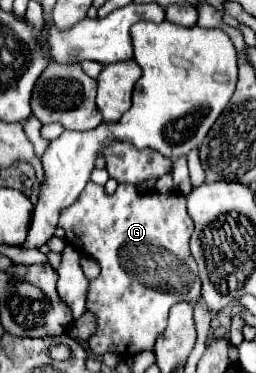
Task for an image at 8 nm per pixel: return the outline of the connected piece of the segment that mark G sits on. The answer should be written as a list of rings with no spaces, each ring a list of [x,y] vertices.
[[[89,181],[87,187],[85,187],[85,189],[81,191],[81,195],[77,197],[77,201],[75,201],[73,205],[69,205],[67,209],[61,211],[59,227],[63,227],[63,231],[65,231],[65,241],[67,241],[67,243],[71,243],[77,251],[83,249],[83,251],[85,251],[87,255],[91,255],[91,257],[99,263],[99,267],[101,267],[99,277],[89,283],[89,293],[87,293],[87,311],[93,313],[95,319],[97,319],[97,329],[95,329],[95,333],[87,339],[89,349],[91,349],[93,355],[105,355],[105,353],[137,355],[137,353],[141,353],[141,351],[145,351],[145,349],[153,349],[157,335],[163,333],[163,329],[167,327],[167,313],[169,313],[169,309],[171,309],[175,303],[179,303],[179,301],[189,301],[193,307],[199,303],[199,299],[201,299],[201,279],[199,279],[199,273],[197,273],[197,263],[195,263],[195,259],[193,259],[191,253],[189,253],[189,239],[191,239],[191,235],[193,235],[193,221],[191,221],[191,217],[187,215],[185,197],[183,197],[179,191],[171,191],[171,193],[167,193],[167,195],[163,195],[163,193],[159,193],[159,191],[141,193],[141,191],[137,191],[133,185],[119,185],[117,191],[115,191],[113,195],[109,195],[103,185],[97,185],[97,183]]]

